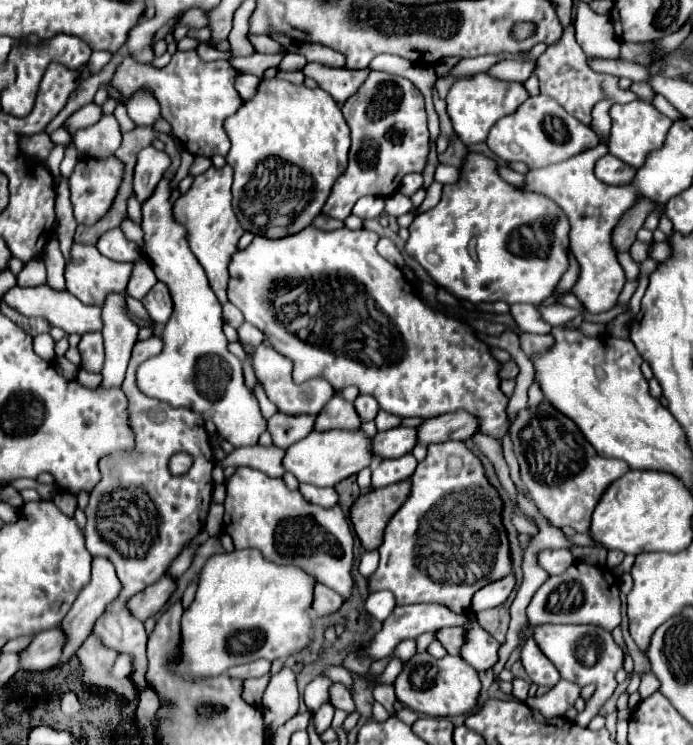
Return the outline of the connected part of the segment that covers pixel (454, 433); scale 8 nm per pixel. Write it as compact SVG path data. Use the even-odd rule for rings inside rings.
M467 412L441 414L435 418L427 418L421 426L417 426L417 444L429 446L433 442L447 440L469 440L477 432L477 420Z

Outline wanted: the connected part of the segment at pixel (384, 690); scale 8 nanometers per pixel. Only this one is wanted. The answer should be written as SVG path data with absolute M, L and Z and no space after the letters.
M391 684L377 686L377 688L373 690L373 698L375 698L375 702L379 702L379 704L387 710L387 714L389 714L389 716L393 716L393 714L395 714L395 710L393 710L395 692L393 692L393 686L391 686Z

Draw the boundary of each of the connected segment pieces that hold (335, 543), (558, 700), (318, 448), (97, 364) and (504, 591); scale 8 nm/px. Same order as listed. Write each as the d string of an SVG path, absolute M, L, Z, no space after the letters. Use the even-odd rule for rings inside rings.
M241 466L227 482L223 530L233 538L235 548L255 548L269 562L299 566L319 582L339 592L343 598L349 598L353 586L353 576L349 574L353 564L353 534L349 534L349 524L339 506L321 508L309 504L307 500L303 500L303 496L299 496L299 490L287 490L281 478L269 478L259 470Z
M559 680L549 692L545 692L543 696L537 698L529 698L527 704L535 710L539 710L545 718L555 718L555 716L563 716L579 698L581 688L567 682L567 680Z
M329 430L329 432L311 432L303 440L291 444L283 456L283 468L291 472L299 482L313 484L313 486L335 486L351 474L357 474L371 462L369 438L359 432L345 432L345 430Z
M87 332L79 342L81 368L93 374L99 374L103 368L103 338L101 332Z
M513 574L497 580L497 582L491 582L491 584L483 586L481 590L475 592L473 602L471 602L471 610L473 610L473 612L481 612L481 610L495 608L495 606L503 604L503 602L507 600L507 596L511 594L513 586L515 586Z

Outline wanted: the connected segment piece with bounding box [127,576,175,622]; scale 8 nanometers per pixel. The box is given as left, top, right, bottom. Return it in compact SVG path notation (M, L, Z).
M163 576L163 580L157 580L155 584L131 596L127 600L127 610L137 620L145 622L149 616L157 614L167 604L173 590L175 590L175 580L171 576Z

